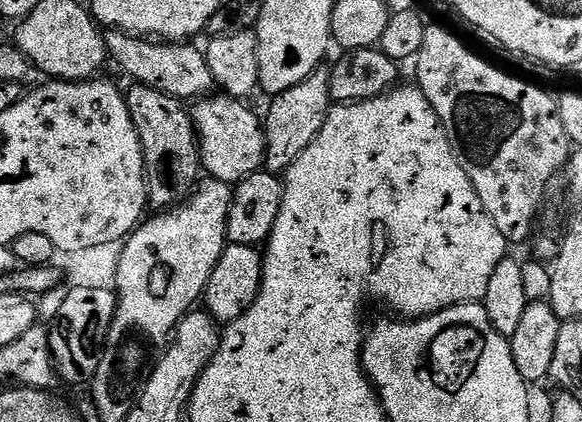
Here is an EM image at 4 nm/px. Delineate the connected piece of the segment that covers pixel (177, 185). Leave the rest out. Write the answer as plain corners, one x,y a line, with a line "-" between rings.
133,84
130,87
125,94
125,103
143,144
149,206
172,207
178,199
188,195
198,185
197,173
200,175
203,170
201,151
197,148
197,134
193,130
190,111
182,99
172,98
146,86

